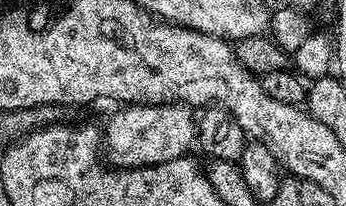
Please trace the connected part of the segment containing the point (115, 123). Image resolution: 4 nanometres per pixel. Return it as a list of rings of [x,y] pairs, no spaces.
[[[177,102],[127,104],[105,126],[105,158],[112,167],[156,166],[177,160],[197,142],[197,118],[192,107]]]

